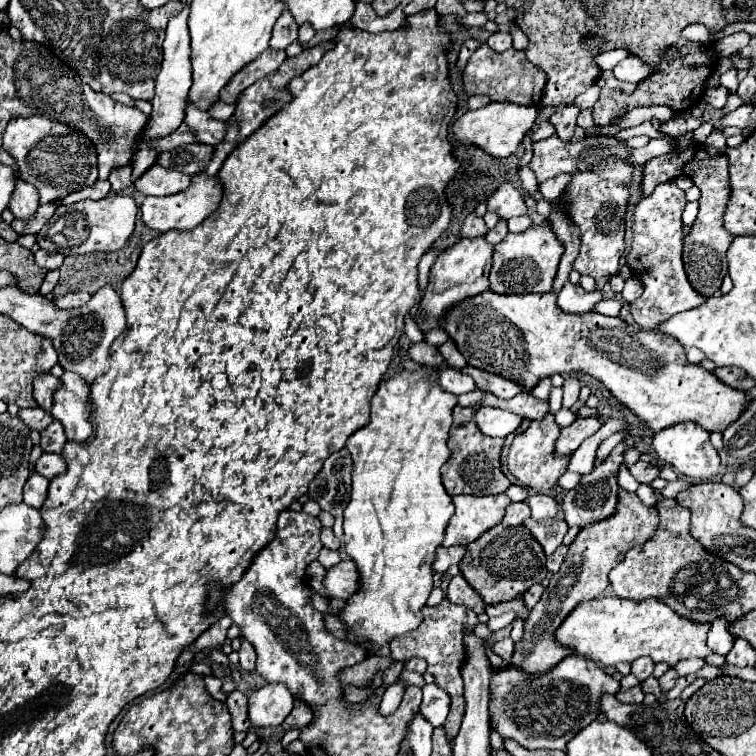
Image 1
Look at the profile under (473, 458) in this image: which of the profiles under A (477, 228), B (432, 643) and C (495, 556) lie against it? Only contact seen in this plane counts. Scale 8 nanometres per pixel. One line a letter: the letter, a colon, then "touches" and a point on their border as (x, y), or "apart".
A: apart
B: apart
C: apart

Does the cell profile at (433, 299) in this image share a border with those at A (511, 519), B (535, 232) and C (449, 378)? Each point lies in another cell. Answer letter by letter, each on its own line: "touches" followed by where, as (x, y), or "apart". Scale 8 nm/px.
A: apart
B: touches (491, 267)
C: apart

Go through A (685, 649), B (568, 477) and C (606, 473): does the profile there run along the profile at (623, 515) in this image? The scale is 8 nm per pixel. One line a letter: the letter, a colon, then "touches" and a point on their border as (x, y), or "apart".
A: touches (565, 618)
B: apart
C: touches (608, 517)

